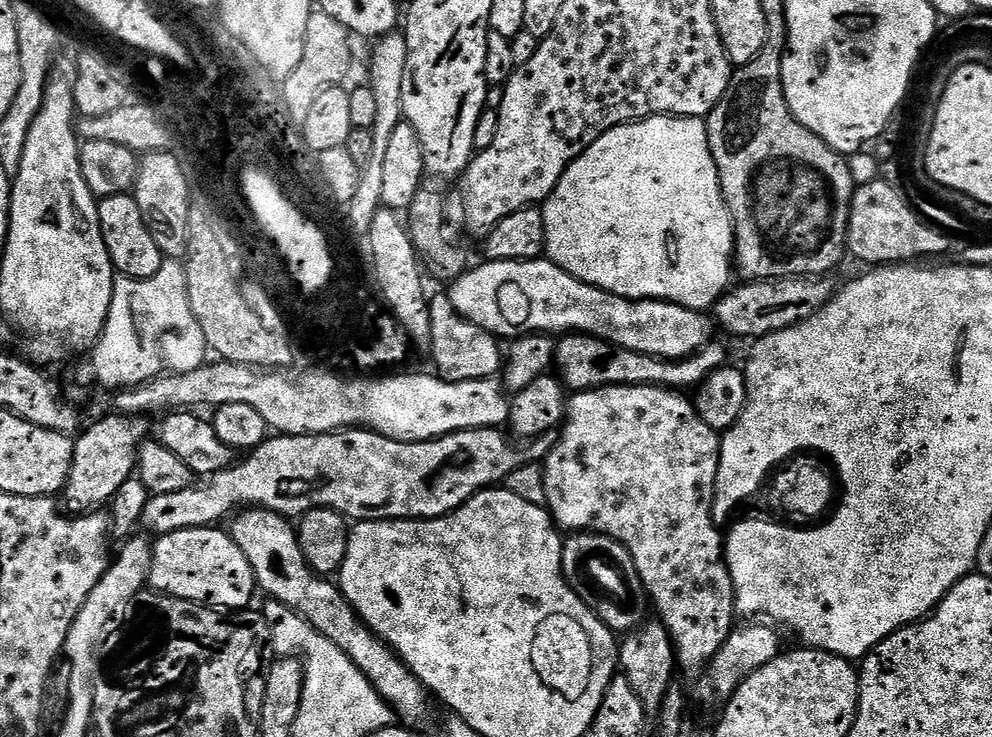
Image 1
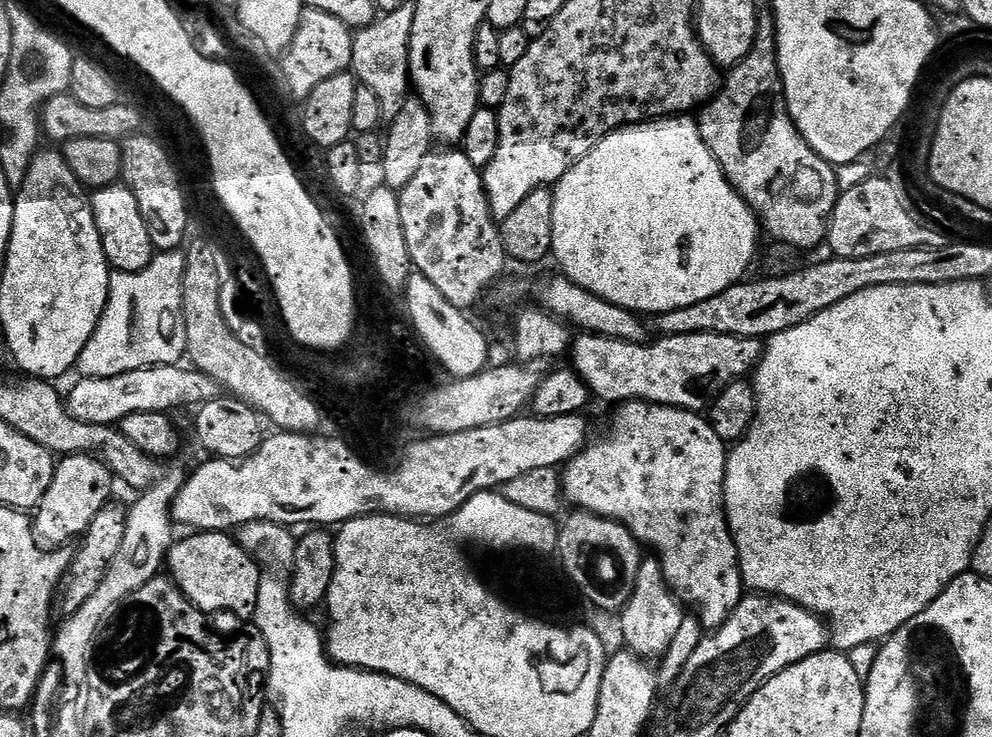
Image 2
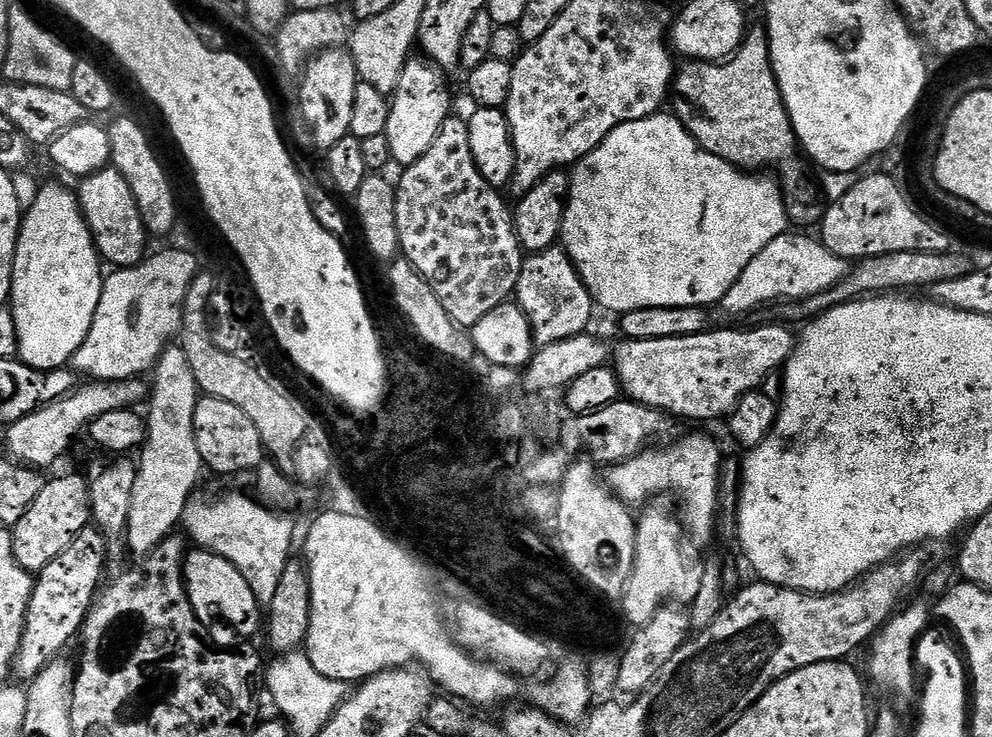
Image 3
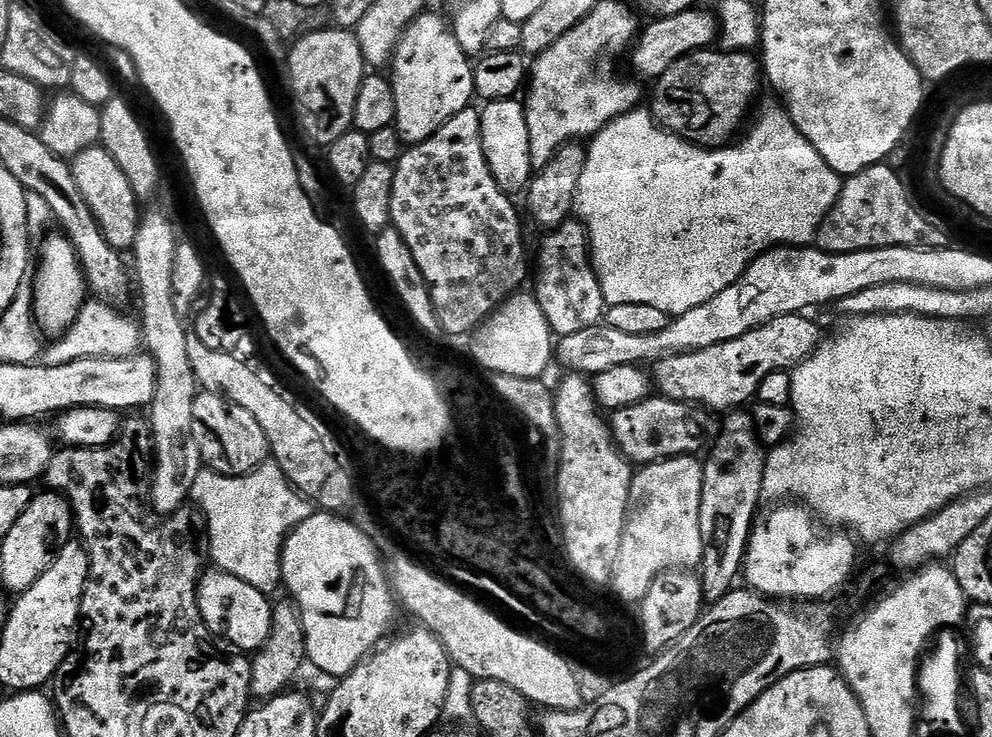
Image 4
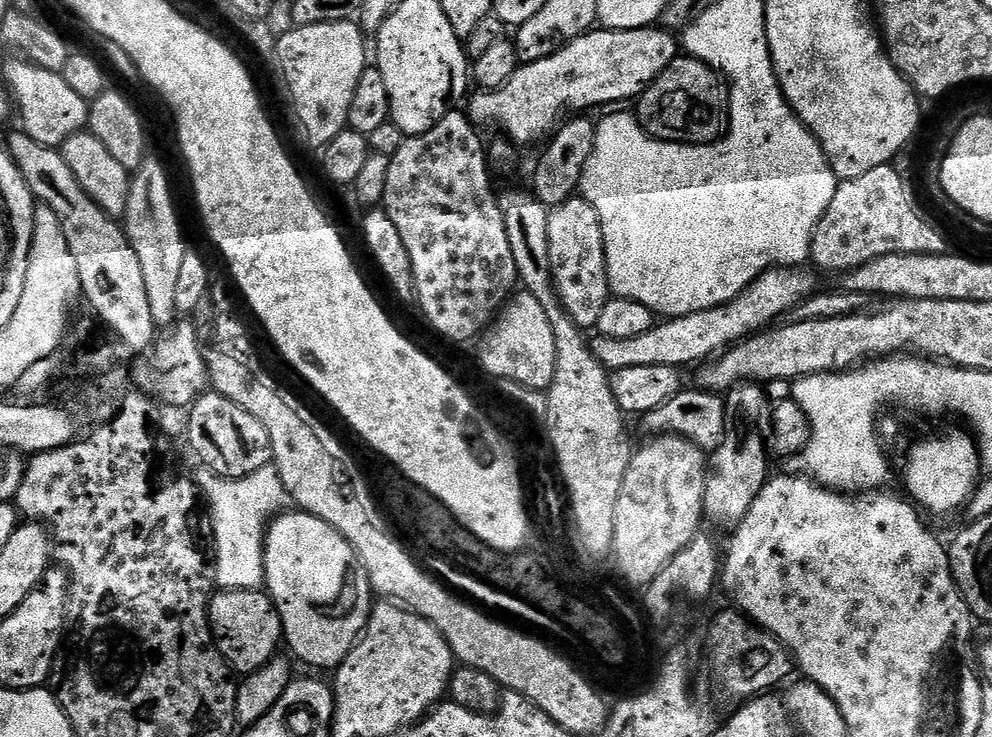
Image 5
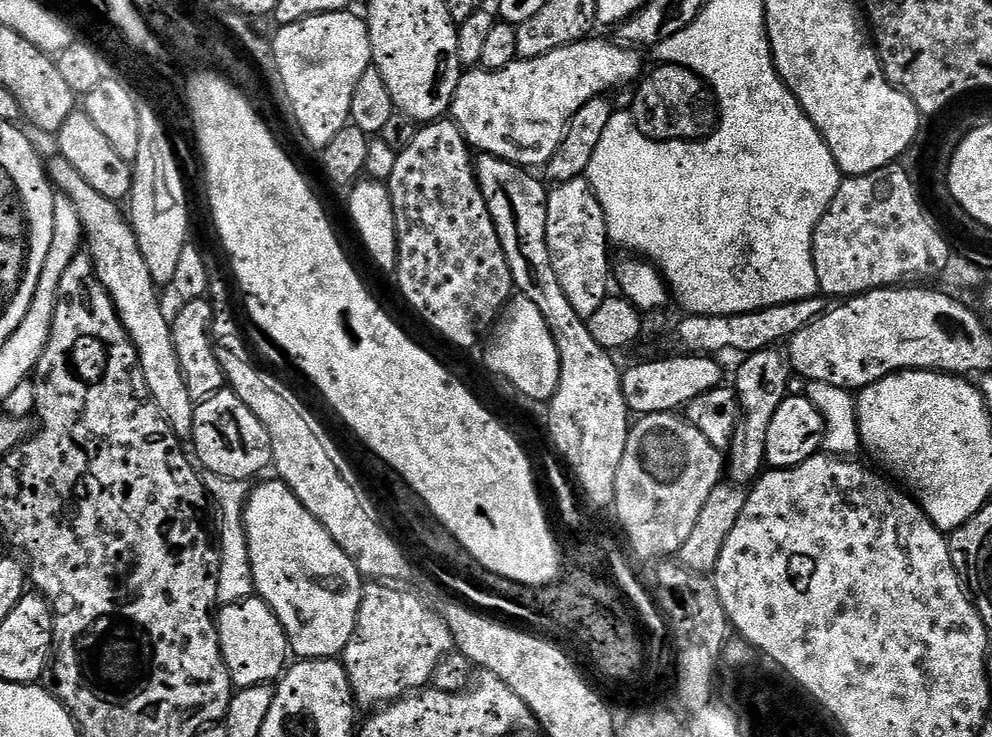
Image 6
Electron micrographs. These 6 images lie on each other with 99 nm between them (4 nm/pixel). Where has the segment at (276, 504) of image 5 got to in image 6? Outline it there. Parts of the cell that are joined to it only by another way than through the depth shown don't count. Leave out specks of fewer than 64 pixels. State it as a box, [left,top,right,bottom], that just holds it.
[202,471,253,605]

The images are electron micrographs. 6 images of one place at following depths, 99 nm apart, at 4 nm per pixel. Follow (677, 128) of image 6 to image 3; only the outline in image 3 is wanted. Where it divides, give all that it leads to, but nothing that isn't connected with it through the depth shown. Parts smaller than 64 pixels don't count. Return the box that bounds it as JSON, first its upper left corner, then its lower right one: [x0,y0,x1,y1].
[670,23,826,226]

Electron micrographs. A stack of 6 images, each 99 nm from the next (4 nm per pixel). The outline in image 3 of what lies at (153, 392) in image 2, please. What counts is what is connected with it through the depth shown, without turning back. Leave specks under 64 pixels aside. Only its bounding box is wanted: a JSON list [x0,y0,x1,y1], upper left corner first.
[3,378,150,470]

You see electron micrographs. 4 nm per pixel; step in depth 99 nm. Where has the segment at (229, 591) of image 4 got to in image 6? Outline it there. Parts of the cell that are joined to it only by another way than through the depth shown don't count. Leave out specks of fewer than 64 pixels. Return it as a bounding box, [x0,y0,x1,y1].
[216,594,290,689]

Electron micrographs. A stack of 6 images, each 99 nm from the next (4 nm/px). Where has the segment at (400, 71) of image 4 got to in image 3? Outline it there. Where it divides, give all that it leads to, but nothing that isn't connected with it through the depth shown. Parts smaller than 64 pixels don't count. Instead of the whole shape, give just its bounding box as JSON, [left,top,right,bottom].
[384,58,453,166]

